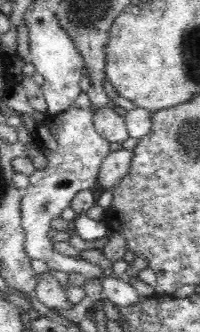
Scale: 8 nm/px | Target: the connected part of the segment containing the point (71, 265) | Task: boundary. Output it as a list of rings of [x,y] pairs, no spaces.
[[[73,104],[67,110],[60,112],[59,114],[48,116],[43,121],[37,124],[36,136],[38,140],[38,148],[43,152],[45,158],[47,159],[45,168],[35,169],[33,174],[29,175],[30,184],[26,189],[23,198],[21,199],[21,227],[24,228],[25,233],[25,252],[32,258],[37,258],[37,260],[43,260],[48,265],[50,270],[61,270],[61,272],[67,273],[81,273],[86,280],[91,280],[91,278],[103,278],[101,280],[101,291],[102,297],[109,299],[113,304],[118,307],[129,308],[129,306],[135,307],[135,304],[139,302],[139,294],[133,288],[133,285],[129,283],[127,278],[117,279],[113,275],[105,275],[103,269],[98,265],[90,263],[85,259],[71,259],[57,250],[54,249],[54,244],[49,239],[53,229],[51,228],[51,220],[53,218],[61,217],[61,212],[70,206],[70,202],[73,197],[77,195],[77,192],[82,192],[83,190],[92,189],[97,180],[99,180],[100,164],[103,159],[111,153],[109,149],[109,142],[103,135],[97,132],[94,127],[94,112],[90,109],[78,108],[77,105]]]

